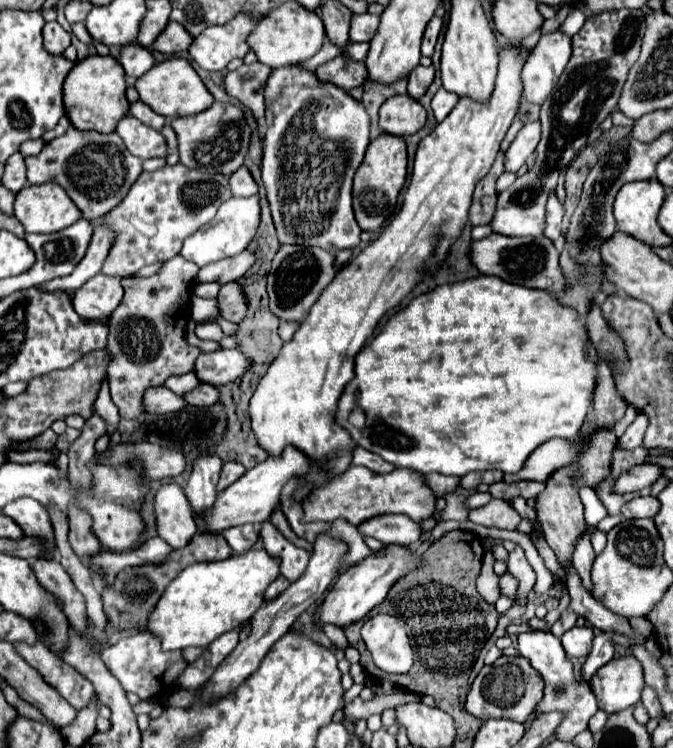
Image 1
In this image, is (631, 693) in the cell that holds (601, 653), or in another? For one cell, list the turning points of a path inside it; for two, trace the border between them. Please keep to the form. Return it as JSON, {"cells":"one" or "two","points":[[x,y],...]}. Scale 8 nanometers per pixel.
{"cells":"two","points":[[590,686],[591,679],[594,678],[596,672],[601,667],[607,665],[607,663],[609,663],[611,659],[614,659],[615,656]]}

